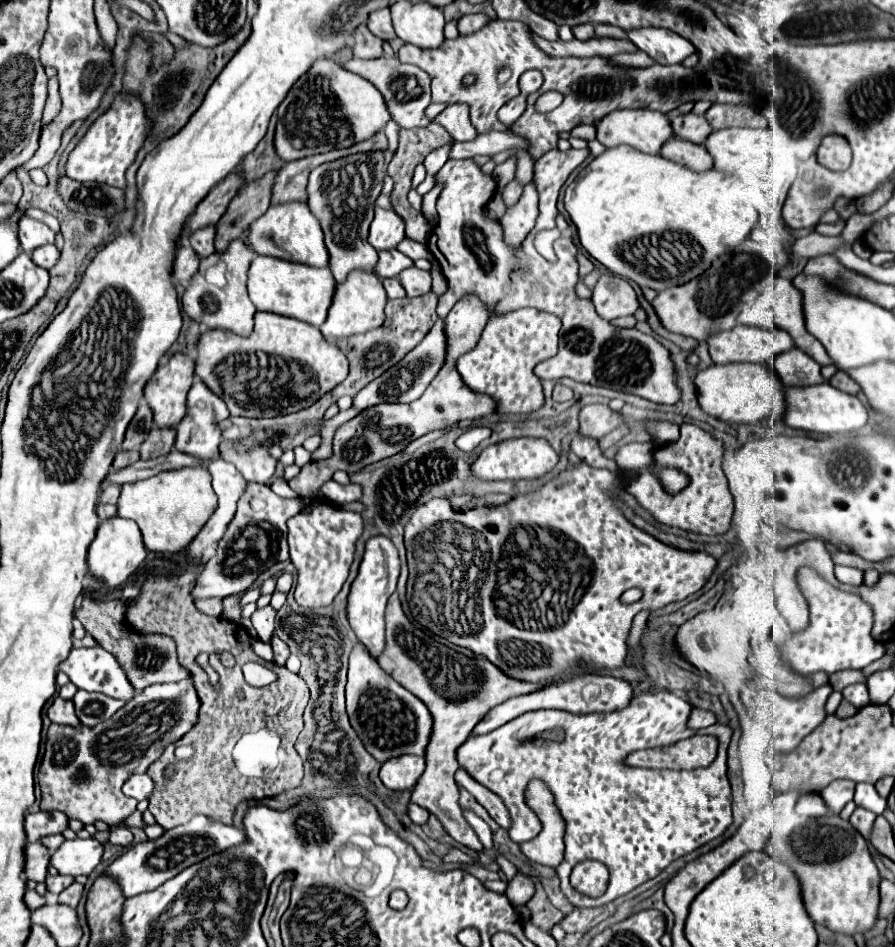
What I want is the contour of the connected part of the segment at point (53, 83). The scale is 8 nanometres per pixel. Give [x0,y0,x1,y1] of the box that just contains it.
[42,76,60,124]

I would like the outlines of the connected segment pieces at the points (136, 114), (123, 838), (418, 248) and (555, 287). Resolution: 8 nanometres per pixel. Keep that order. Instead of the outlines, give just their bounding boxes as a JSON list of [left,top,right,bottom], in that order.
[[66,96,150,189],[110,826,132,846],[396,238,432,260],[428,148,680,404]]

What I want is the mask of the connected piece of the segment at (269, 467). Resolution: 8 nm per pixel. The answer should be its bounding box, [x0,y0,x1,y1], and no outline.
[220,440,276,482]

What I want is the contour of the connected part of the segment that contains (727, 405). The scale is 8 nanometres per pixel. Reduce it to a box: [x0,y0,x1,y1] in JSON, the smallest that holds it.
[694,364,784,424]

